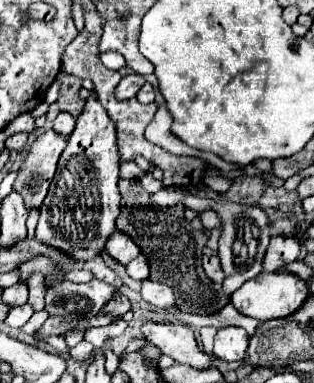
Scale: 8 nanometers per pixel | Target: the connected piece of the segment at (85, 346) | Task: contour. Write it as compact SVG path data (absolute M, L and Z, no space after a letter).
M81 341L79 345L75 345L75 347L71 349L69 355L71 355L73 359L77 359L77 361L85 361L85 359L91 357L91 351L93 351L93 345L87 343L87 341Z

